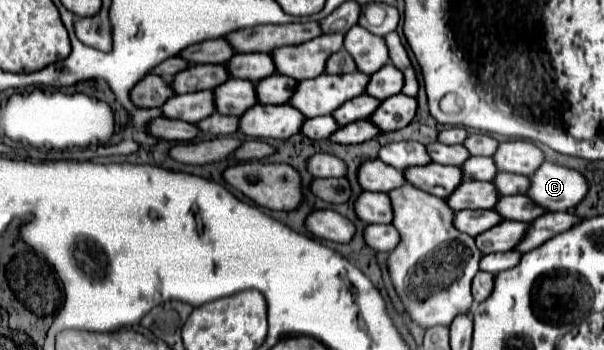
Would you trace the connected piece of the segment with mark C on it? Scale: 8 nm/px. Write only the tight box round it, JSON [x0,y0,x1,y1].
[526,161,588,211]

